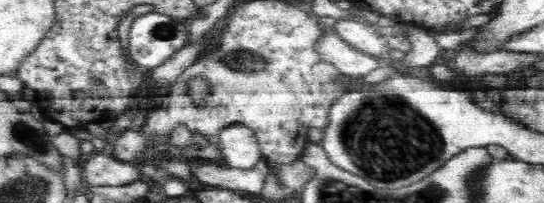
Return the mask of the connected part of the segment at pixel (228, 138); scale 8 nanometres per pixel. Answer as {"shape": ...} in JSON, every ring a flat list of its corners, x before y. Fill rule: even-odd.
{"shape":[[243,124,223,128,219,132,223,150,223,165,234,169,251,169,263,160,259,142,253,130]]}

